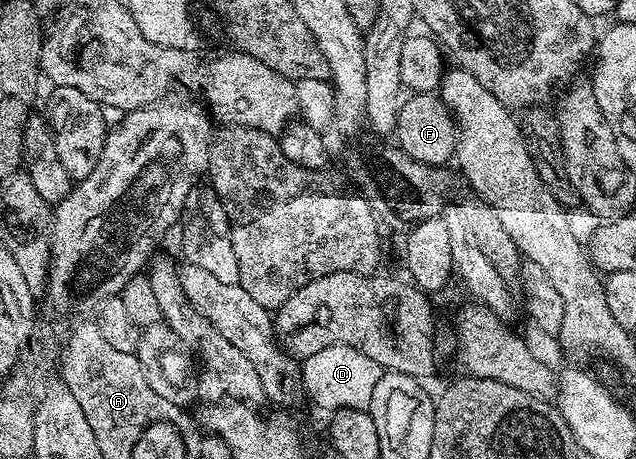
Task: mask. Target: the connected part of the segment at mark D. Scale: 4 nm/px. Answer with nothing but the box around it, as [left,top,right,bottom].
[302,345,382,411]

